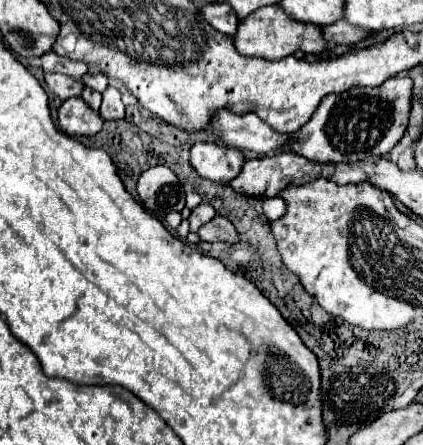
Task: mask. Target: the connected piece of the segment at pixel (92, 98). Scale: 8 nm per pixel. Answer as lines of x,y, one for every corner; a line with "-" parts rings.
85,87
83,89
83,93
81,93
81,97
85,99
85,103
91,107
91,109
99,109
99,105
101,105
101,95
97,93
97,91
93,91
93,89
89,89
89,87

